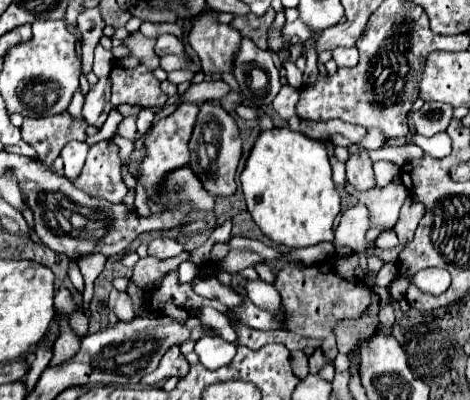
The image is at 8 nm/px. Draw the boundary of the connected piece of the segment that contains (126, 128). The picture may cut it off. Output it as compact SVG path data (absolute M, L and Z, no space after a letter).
M125 117L125 119L119 123L117 133L119 133L121 137L125 137L125 139L133 139L133 137L135 137L135 133L137 133L135 121L137 121L135 117Z

